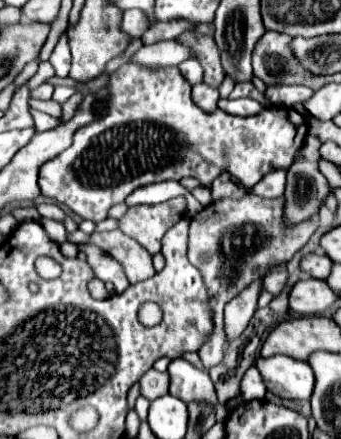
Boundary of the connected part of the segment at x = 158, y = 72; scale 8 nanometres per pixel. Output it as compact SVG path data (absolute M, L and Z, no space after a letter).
M125 63L109 77L107 89L107 111L85 127L79 127L73 135L71 147L39 169L39 187L45 197L67 205L79 217L95 223L107 219L109 209L123 203L135 189L157 181L179 181L183 177L193 177L207 187L221 173L229 173L245 189L251 189L263 179L263 175L275 169L287 169L307 135L305 117L289 107L265 107L253 117L235 117L223 113L221 109L211 113L203 111L193 103L191 85L175 67L139 67Z

